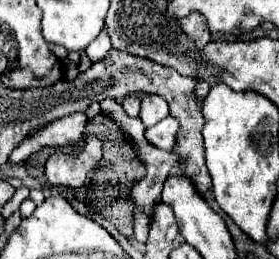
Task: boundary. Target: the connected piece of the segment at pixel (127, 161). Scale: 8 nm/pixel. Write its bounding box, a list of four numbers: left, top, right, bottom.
[75,113,145,239]

